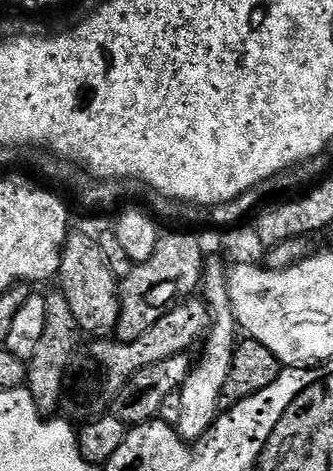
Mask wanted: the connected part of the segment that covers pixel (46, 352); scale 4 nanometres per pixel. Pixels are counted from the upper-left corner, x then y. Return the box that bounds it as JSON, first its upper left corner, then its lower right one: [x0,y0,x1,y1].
[26,292,80,415]

